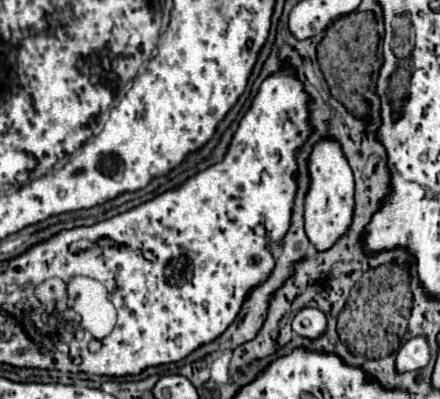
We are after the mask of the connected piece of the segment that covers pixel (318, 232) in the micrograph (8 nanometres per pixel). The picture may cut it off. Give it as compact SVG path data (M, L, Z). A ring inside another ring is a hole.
M332 139L320 141L310 155L310 191L306 195L306 235L316 251L328 251L352 225L354 215L354 177L350 165Z

